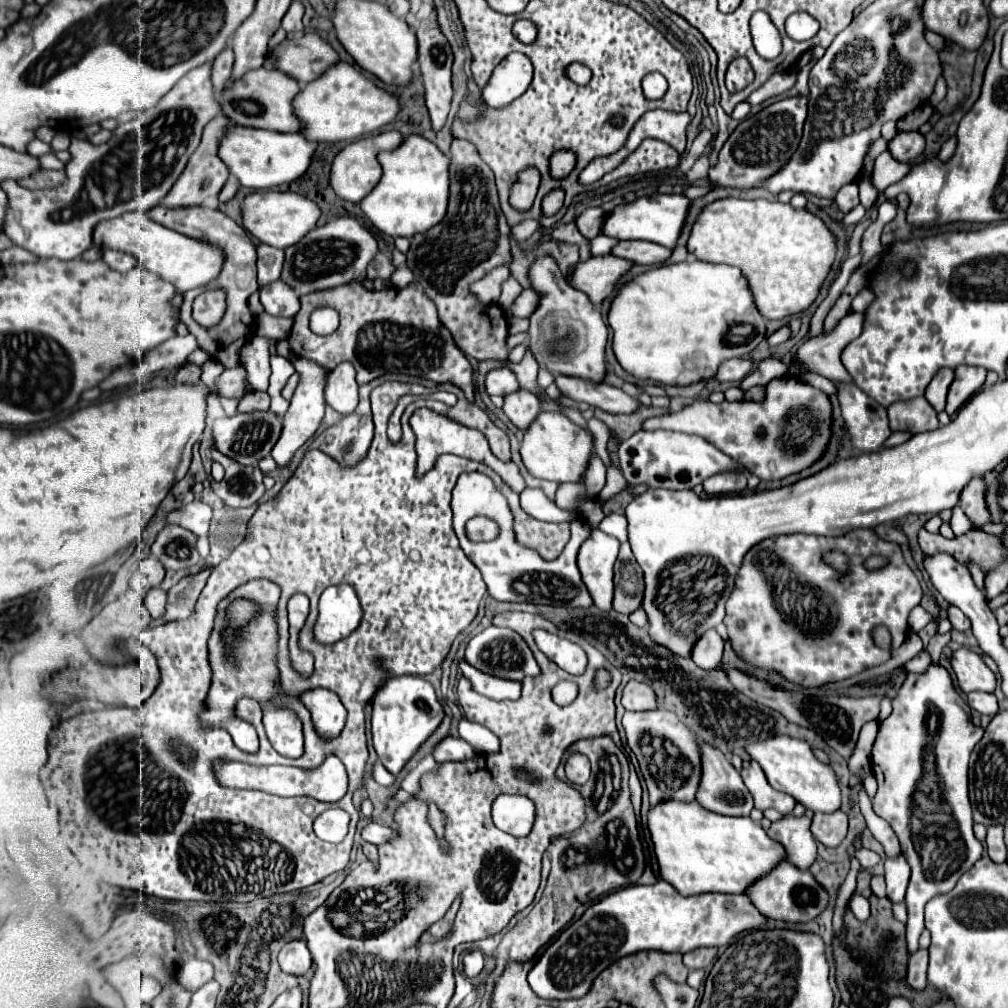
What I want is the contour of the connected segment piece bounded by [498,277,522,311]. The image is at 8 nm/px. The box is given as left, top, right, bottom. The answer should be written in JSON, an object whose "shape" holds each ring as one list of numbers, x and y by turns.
{"shape":[[510,277,508,281,504,281,504,285,502,285,502,295,500,295,500,301,498,301,500,307,502,307,504,311,508,311,520,293,522,293,522,285,520,285,514,277]]}

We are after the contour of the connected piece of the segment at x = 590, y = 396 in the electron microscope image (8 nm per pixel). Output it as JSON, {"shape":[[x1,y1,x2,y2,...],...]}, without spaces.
{"shape":[[558,375,556,385,566,397,574,401,584,401,612,415,620,415,620,413,630,415,642,407,642,403,636,397,630,397,628,393,624,393,622,389,610,383,592,385,592,383,584,383,582,379,568,379,564,375]]}

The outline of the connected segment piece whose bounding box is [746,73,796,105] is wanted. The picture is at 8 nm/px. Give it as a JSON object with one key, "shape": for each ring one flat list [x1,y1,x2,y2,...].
{"shape":[[780,73,780,75,772,75,772,79,768,79,768,83,764,83,764,87,756,89,746,101,752,105,760,105,762,101,782,95,784,91,792,89,796,85,796,75,794,73]]}

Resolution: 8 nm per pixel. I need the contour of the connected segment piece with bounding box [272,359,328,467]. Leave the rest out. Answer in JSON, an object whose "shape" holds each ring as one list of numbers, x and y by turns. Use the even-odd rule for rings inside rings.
{"shape":[[296,359,294,367,302,379,300,379,300,385,296,387,296,393,290,401,290,407,282,419,282,435,272,449,272,457,276,459,276,463,280,467,284,467,292,459,296,449,300,449,314,435,314,431,320,425,320,419,324,415,324,405,326,405,324,403,324,375,328,375,328,369,324,369,318,363,312,363,308,359]]}

